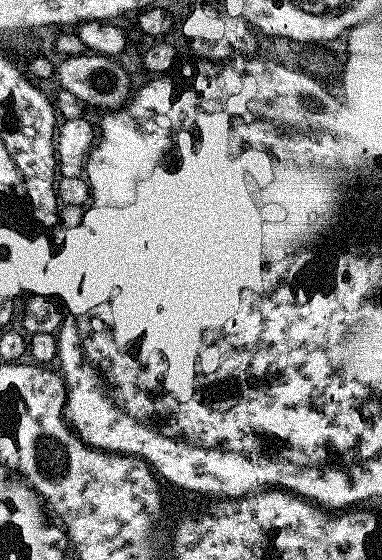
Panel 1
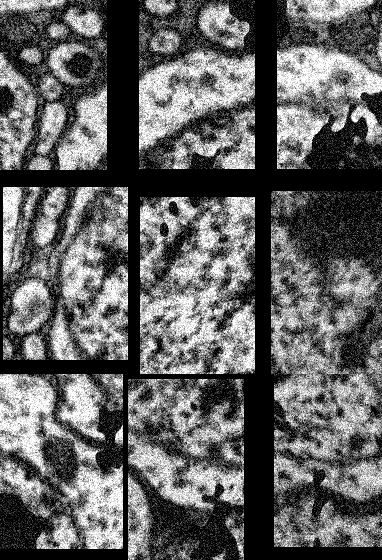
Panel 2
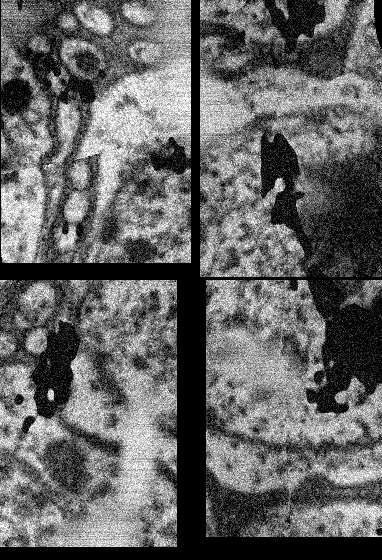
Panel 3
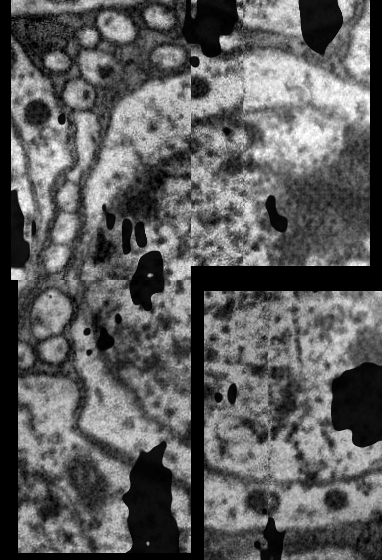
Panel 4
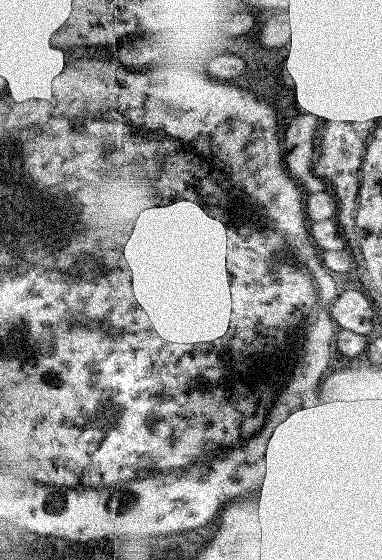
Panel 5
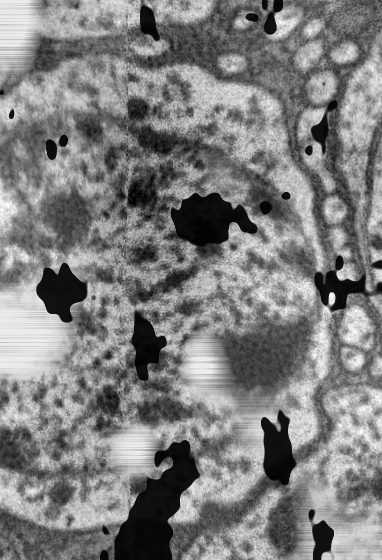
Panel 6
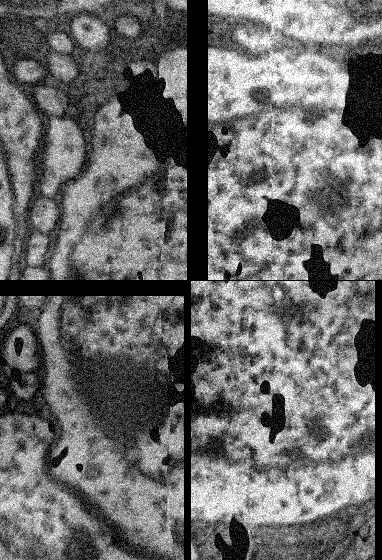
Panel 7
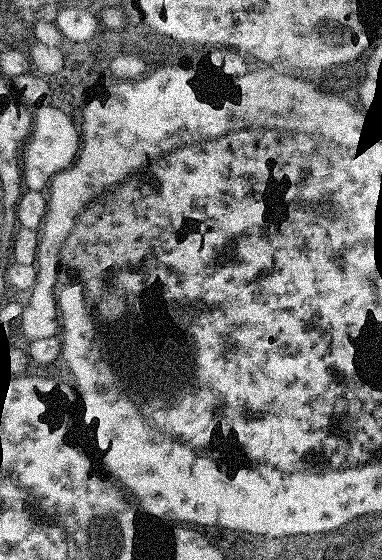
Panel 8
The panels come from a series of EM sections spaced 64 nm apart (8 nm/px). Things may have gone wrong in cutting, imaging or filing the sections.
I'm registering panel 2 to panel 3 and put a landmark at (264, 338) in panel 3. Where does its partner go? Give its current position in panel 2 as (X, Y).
(246, 369)

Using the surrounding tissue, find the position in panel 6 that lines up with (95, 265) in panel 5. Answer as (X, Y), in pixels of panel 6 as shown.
(92, 271)

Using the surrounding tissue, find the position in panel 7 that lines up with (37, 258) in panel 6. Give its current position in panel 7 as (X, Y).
(372, 243)

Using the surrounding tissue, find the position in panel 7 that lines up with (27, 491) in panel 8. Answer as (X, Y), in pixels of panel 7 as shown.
(5, 528)

